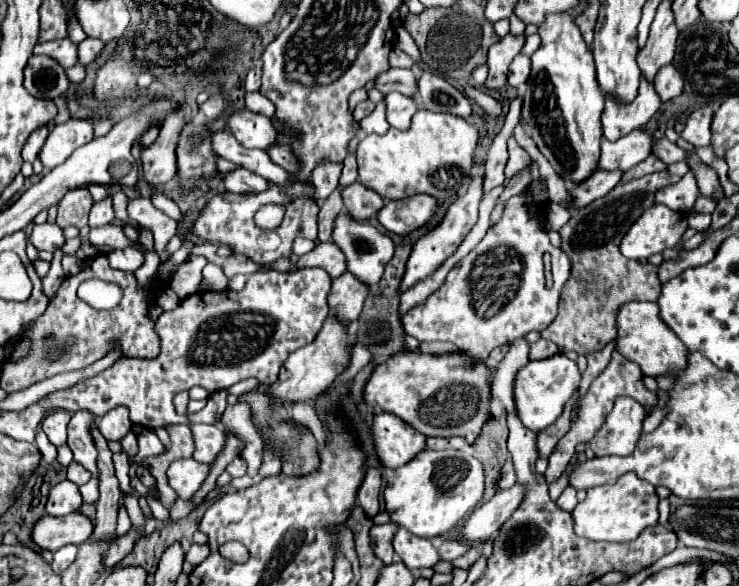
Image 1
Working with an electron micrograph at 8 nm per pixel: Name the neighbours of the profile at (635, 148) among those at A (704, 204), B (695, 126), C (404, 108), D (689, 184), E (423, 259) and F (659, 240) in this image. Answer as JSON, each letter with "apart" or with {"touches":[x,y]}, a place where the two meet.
{"A":"apart","B":"apart","C":"apart","D":"apart","E":"apart","F":"apart"}

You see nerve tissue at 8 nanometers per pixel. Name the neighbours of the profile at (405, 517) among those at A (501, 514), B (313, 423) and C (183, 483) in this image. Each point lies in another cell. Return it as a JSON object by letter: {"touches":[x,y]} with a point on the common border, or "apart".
{"A":{"touches":[467,515]},"B":"apart","C":"apart"}

